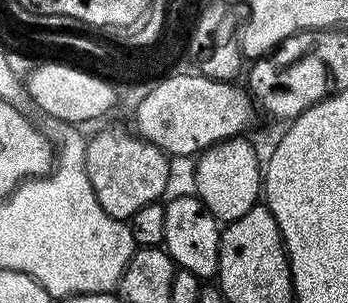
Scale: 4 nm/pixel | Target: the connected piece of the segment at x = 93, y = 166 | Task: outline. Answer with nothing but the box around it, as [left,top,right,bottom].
[86,131,171,221]

